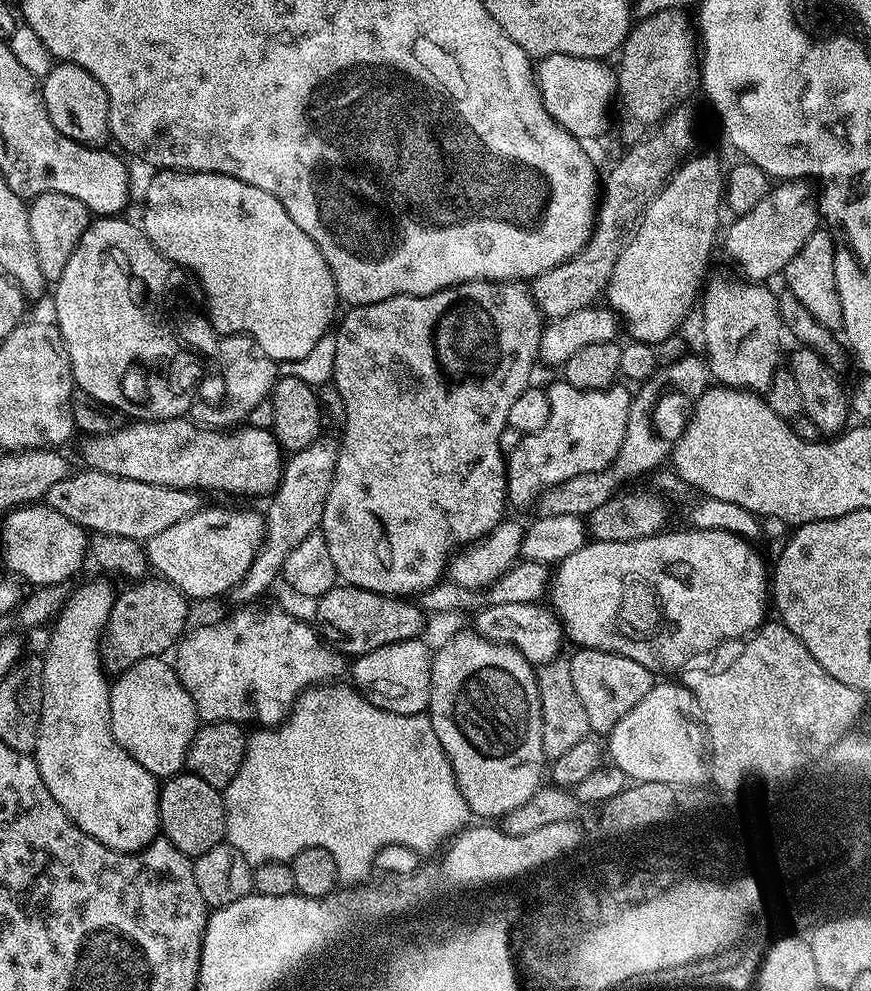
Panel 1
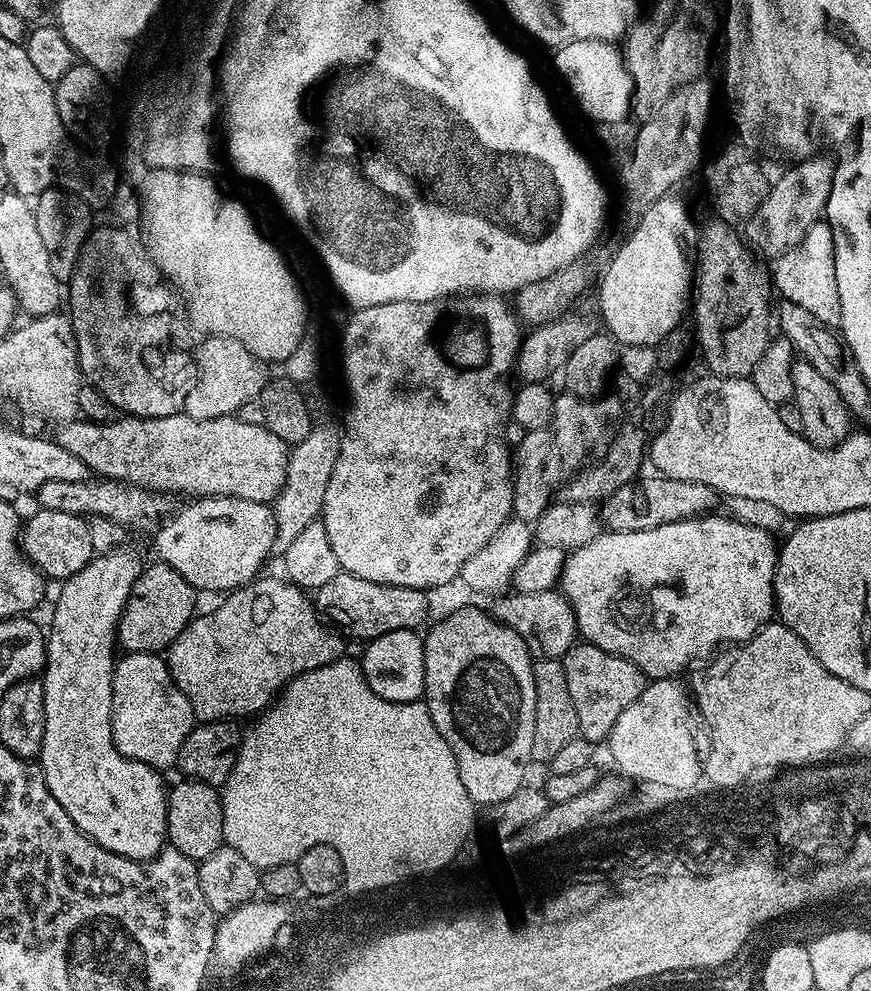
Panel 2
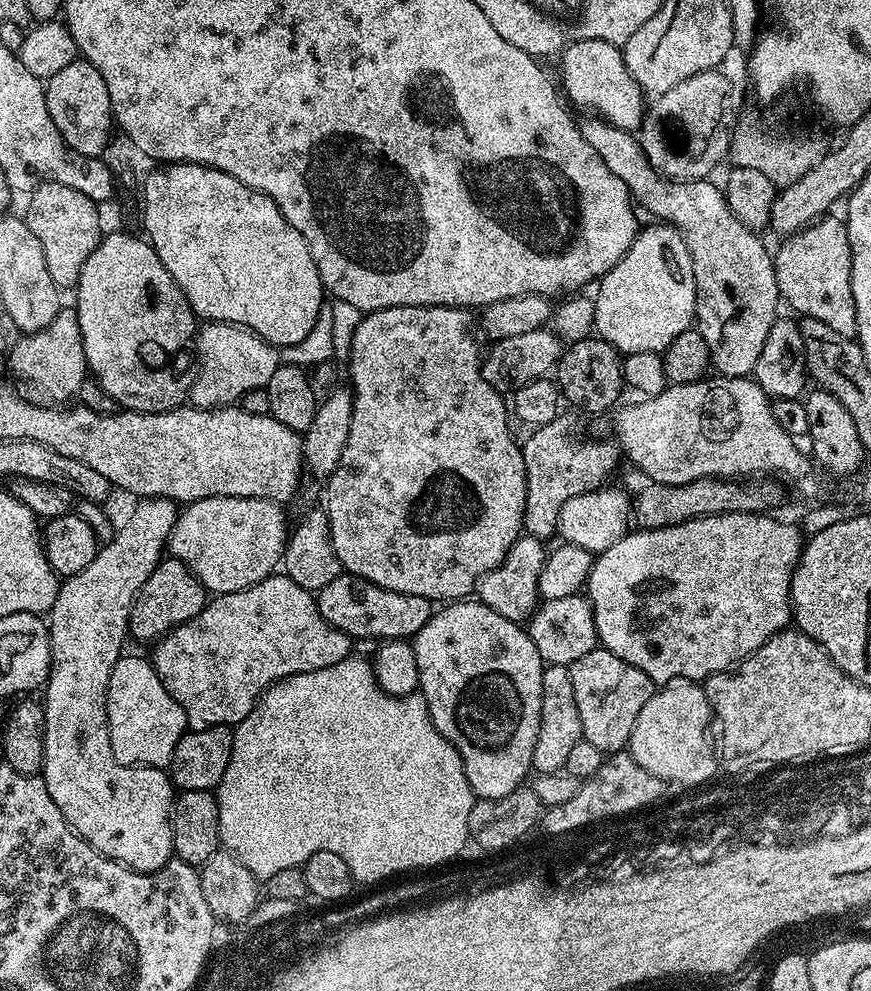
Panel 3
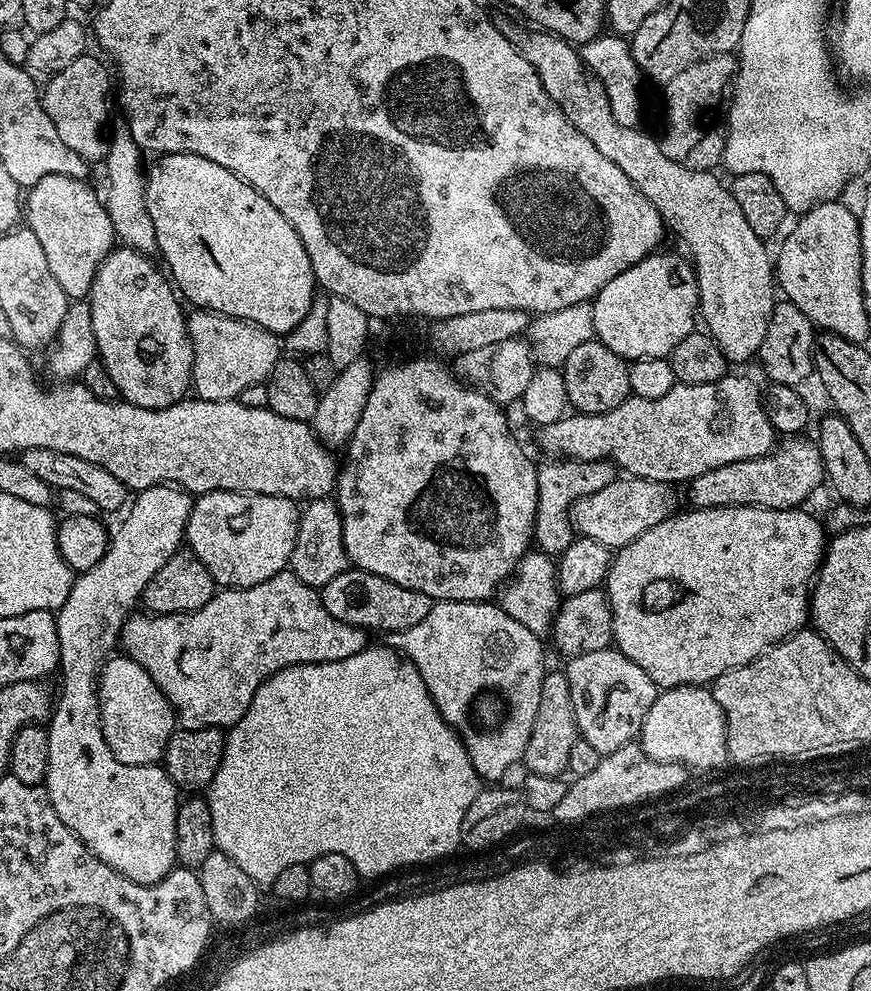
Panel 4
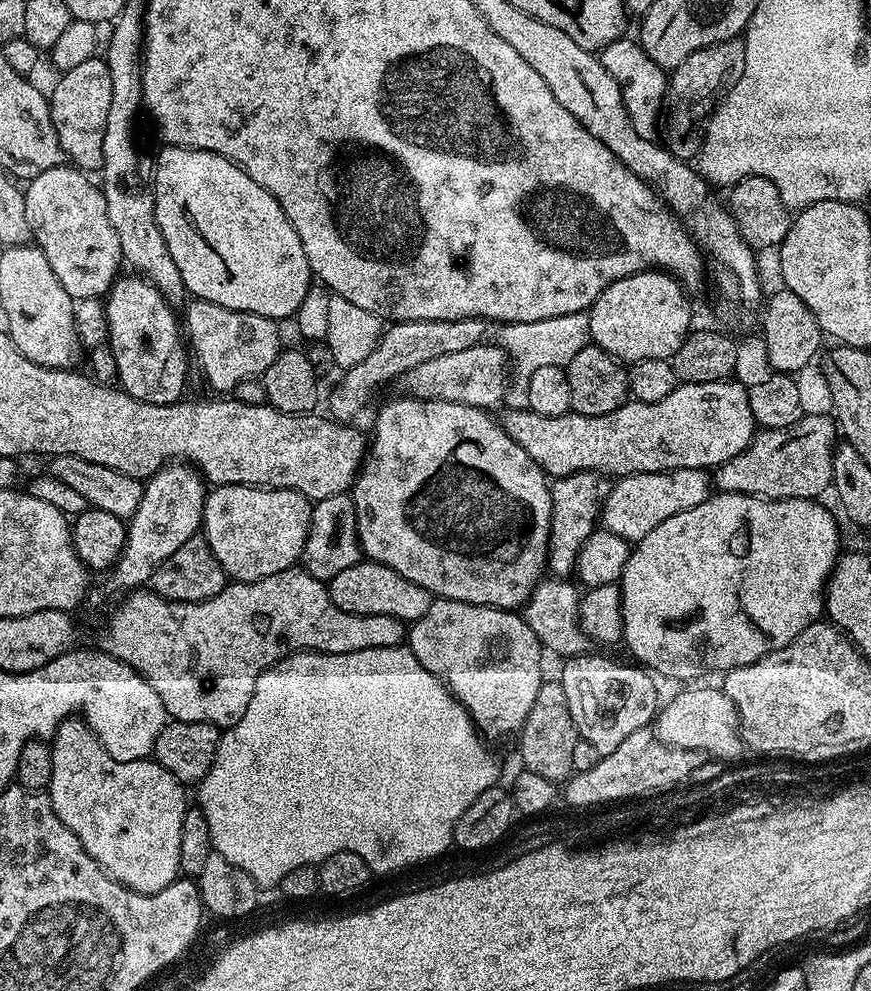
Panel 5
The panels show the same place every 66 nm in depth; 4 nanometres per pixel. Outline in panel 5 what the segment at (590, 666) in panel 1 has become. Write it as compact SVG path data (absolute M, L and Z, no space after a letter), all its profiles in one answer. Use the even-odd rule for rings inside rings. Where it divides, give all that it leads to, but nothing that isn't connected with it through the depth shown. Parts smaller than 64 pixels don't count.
M592 655L567 657L558 679L566 690L566 706L570 706L570 718L574 718L581 740L590 742L600 757L604 757L626 742L634 730L647 728L655 721L658 715L657 681L643 667L619 664L608 656Z

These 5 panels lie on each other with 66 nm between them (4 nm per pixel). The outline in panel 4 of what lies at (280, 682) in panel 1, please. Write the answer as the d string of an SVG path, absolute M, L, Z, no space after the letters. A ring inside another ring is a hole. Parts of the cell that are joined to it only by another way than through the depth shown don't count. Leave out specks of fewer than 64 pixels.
M291 570L274 574L266 582L249 588L226 588L217 591L197 612L175 612L158 616L133 614L120 631L119 647L162 690L176 712L180 728L218 728L227 730L239 722L250 706L258 686L280 668L295 664L317 664L350 658L369 643L369 633L346 622L338 622L326 606L322 606L320 593L306 586Z

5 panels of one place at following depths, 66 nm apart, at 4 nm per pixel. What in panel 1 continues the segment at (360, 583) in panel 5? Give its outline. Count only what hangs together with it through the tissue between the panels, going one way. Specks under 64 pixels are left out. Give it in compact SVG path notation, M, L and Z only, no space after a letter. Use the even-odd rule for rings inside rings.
M337 583L336 587L322 594L315 601L316 612L328 628L333 628L340 636L348 639L348 648L355 654L372 651L373 642L384 642L393 636L396 638L416 638L424 628L424 616L421 605L408 604L407 599L386 596L383 592L371 592L365 588L356 588L353 584Z

